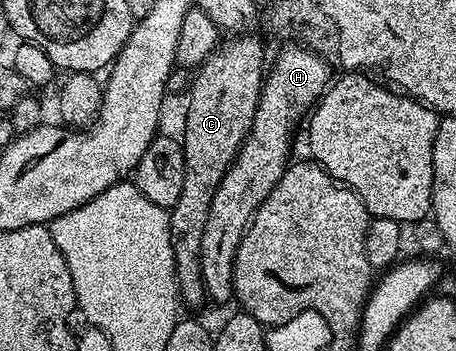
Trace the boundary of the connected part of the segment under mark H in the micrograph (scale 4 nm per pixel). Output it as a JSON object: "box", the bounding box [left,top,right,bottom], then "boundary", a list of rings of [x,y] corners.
{"box":[201,45,332,301],"boundary":[[[299,45],[281,50],[276,55],[275,62],[272,65],[270,62],[263,78],[263,90],[259,96],[255,118],[251,121],[251,130],[213,195],[209,219],[205,219],[205,231],[201,239],[203,287],[210,300],[211,297],[215,301],[232,300],[233,263],[243,232],[250,225],[251,218],[261,207],[269,191],[277,187],[281,175],[289,168],[292,160],[291,136],[295,133],[295,124],[299,120],[302,122],[314,110],[332,80],[326,59],[321,54],[314,53],[311,50],[314,48]]]}

